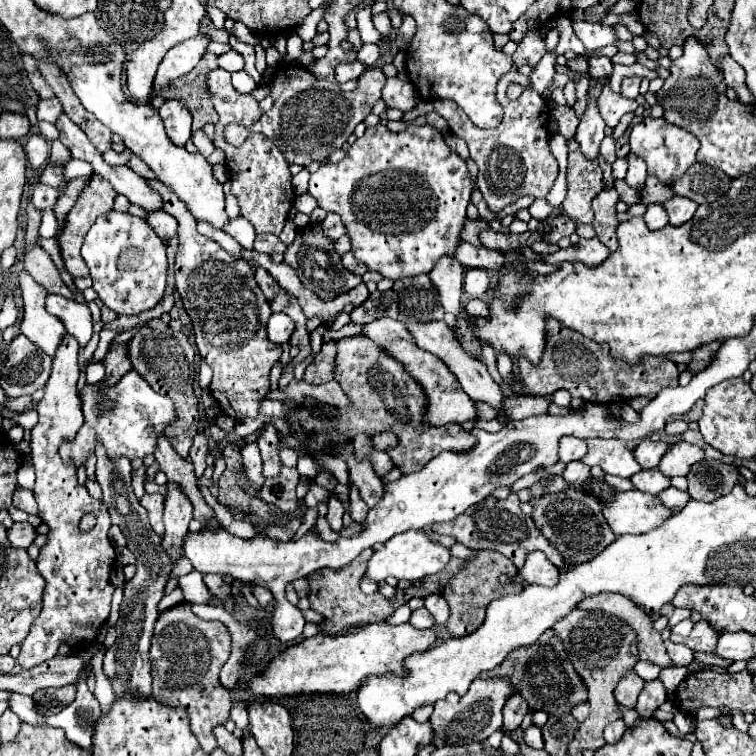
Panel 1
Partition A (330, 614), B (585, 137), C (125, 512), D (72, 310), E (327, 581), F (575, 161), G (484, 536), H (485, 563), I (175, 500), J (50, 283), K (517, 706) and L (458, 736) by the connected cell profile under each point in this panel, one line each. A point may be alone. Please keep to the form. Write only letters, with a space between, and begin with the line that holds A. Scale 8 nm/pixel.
A E
B
C
D
F
G
H
I
J
K
L

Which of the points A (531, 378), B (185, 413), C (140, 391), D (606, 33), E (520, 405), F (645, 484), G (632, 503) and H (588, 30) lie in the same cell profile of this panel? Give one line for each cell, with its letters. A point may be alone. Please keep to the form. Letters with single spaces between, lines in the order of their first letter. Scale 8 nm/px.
A
B
C
D H
E
F
G

